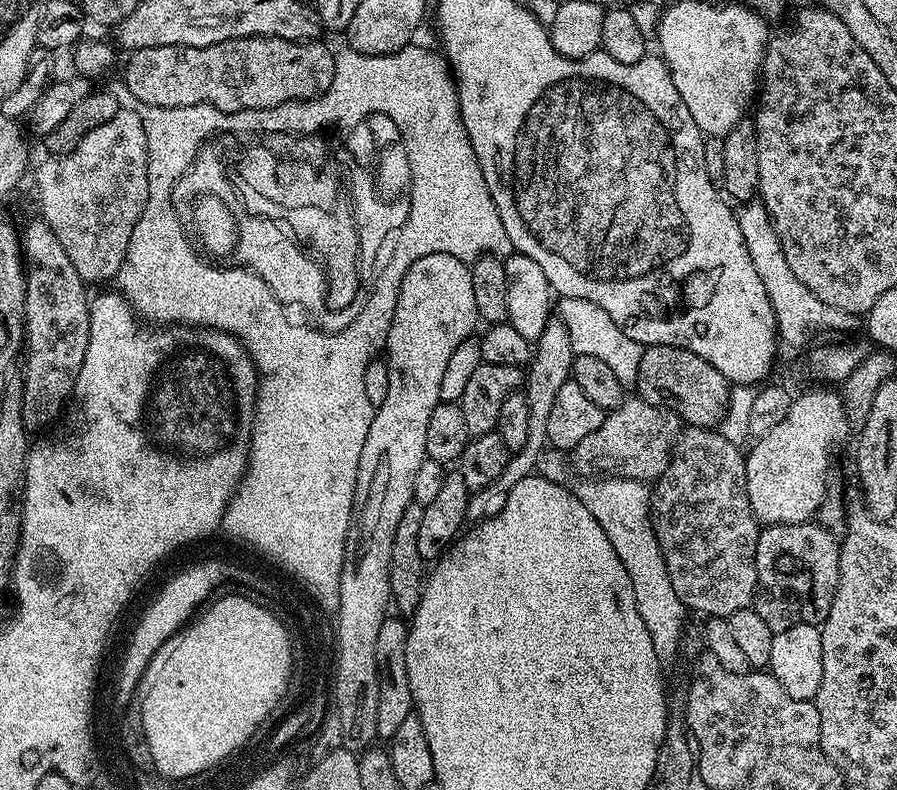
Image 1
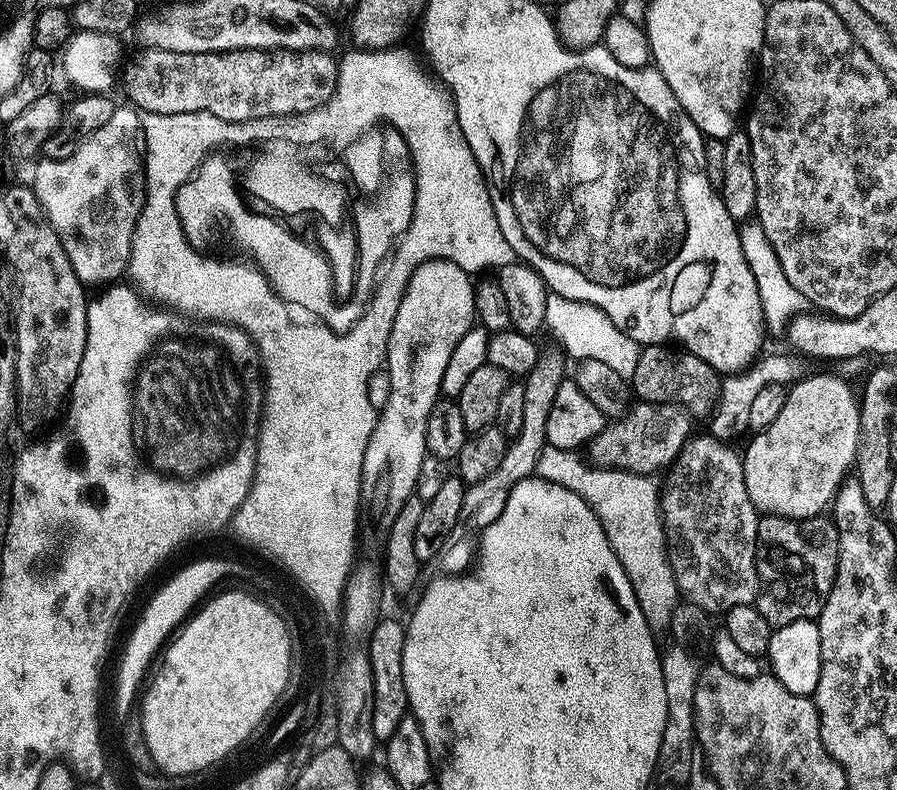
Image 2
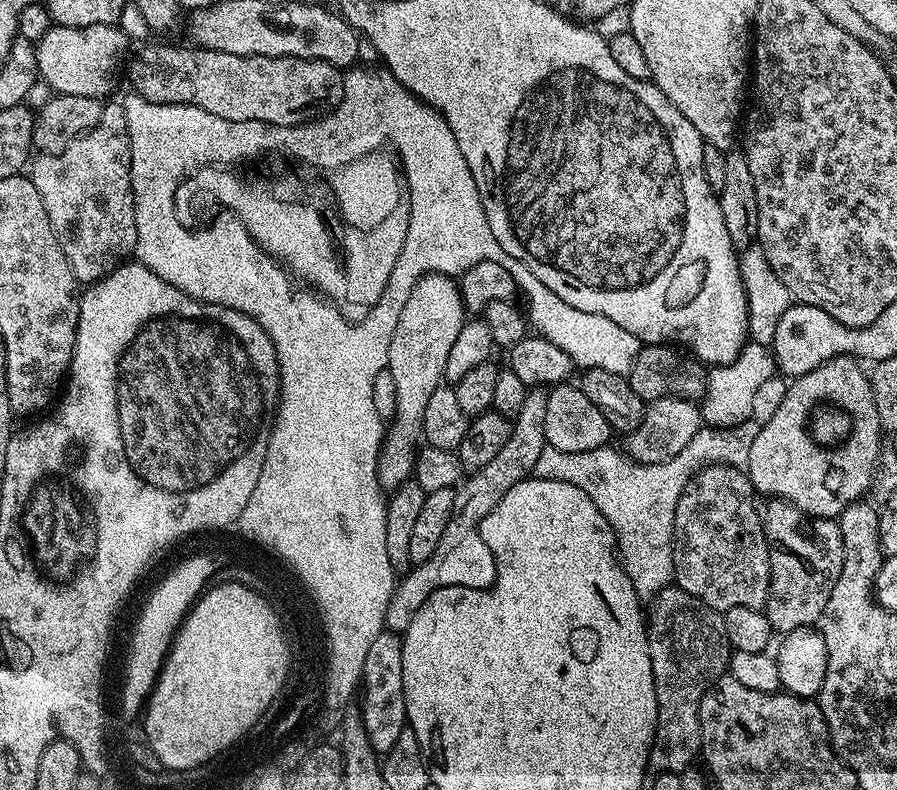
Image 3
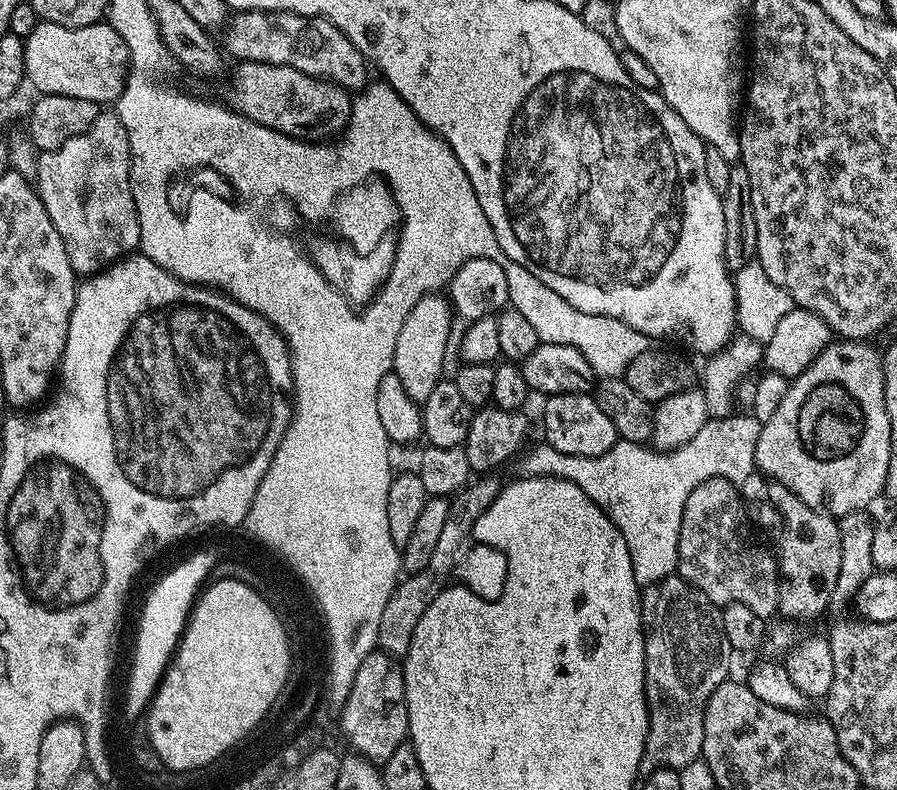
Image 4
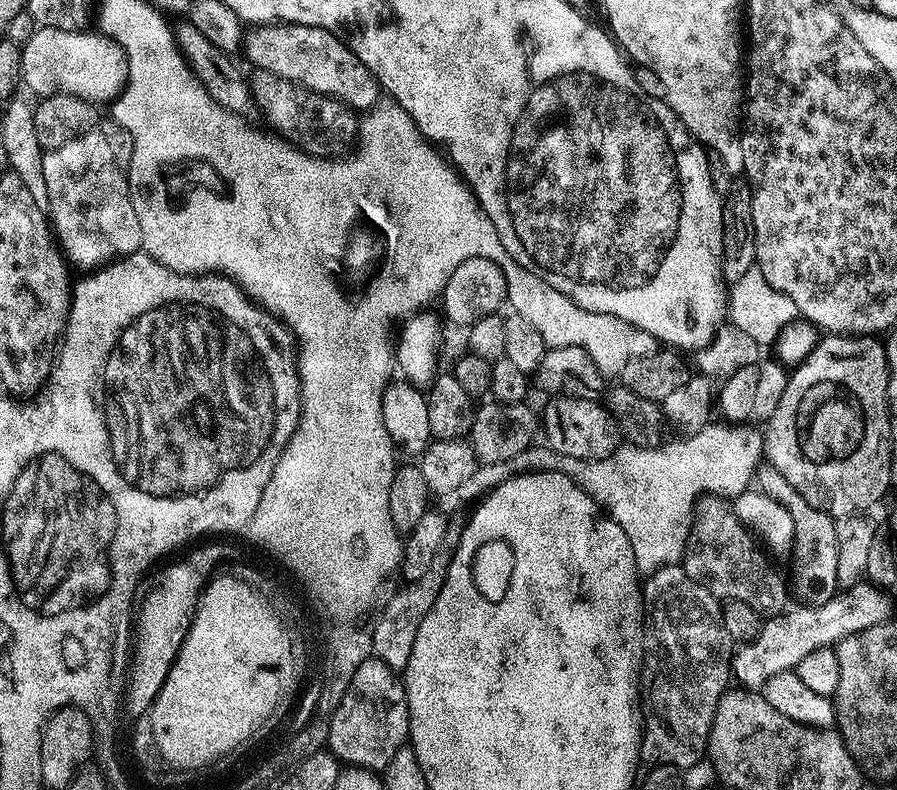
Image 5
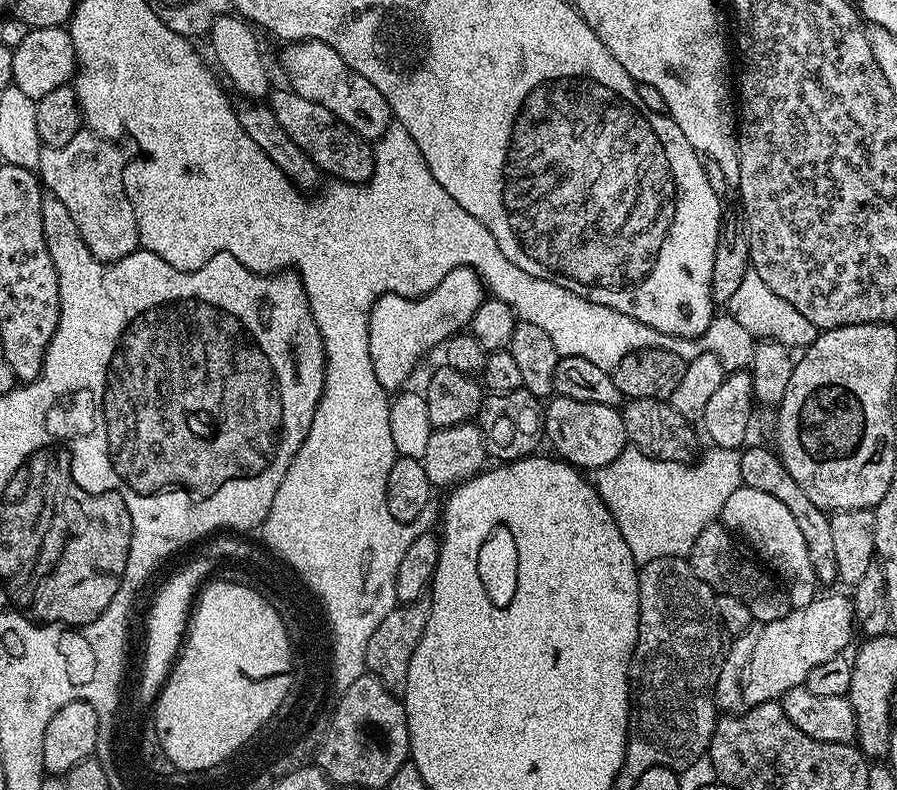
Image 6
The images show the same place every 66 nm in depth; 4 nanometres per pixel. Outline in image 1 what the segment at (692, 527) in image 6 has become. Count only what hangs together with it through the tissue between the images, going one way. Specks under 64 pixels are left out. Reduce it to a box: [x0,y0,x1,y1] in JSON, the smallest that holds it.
[542,450,686,666]

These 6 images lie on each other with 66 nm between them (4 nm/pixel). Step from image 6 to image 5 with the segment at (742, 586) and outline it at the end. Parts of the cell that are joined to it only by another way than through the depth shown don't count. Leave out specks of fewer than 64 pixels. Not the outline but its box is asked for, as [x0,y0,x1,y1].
[682,498,789,618]

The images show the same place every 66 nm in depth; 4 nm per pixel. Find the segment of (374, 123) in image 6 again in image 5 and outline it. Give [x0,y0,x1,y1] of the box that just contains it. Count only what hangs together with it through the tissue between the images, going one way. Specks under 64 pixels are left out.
[246,24,382,110]

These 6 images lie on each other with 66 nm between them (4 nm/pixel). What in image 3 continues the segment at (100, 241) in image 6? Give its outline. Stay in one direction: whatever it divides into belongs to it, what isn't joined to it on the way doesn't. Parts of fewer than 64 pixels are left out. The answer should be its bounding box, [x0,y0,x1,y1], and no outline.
[30,103,136,285]

